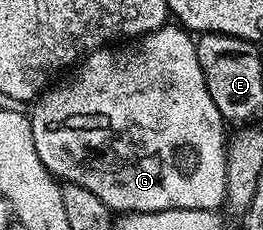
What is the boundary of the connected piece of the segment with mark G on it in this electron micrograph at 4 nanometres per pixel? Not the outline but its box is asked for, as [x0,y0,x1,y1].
[29,23,228,214]

